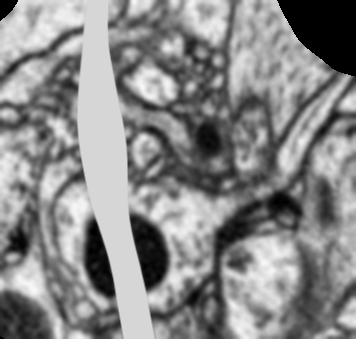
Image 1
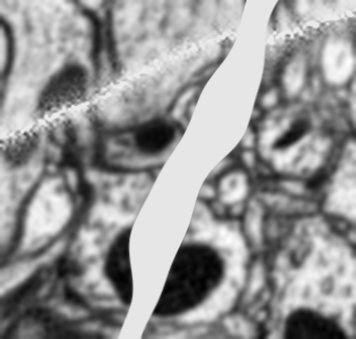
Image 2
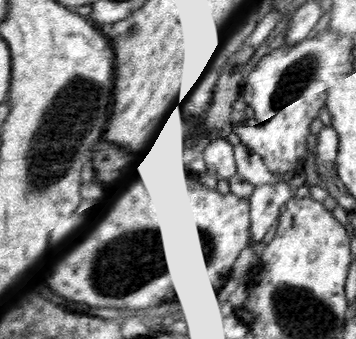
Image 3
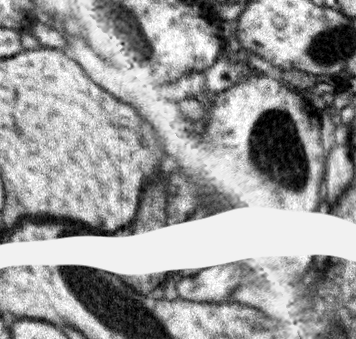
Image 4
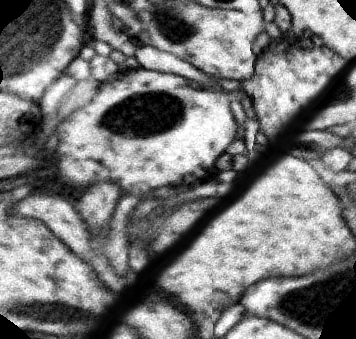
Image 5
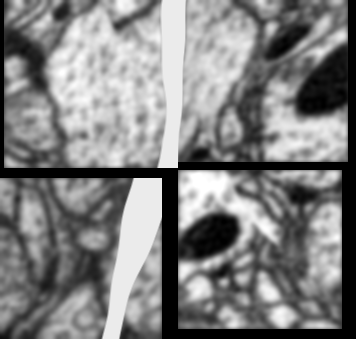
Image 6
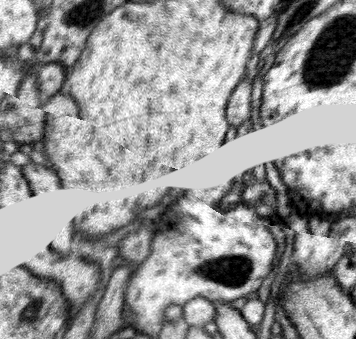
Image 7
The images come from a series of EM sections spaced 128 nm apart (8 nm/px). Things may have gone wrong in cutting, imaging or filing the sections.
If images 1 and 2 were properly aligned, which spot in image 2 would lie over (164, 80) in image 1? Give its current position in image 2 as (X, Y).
(276, 137)

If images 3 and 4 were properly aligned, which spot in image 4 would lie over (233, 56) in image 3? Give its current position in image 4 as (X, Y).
(93, 78)

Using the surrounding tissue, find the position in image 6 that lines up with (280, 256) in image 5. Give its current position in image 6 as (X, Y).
(153, 17)

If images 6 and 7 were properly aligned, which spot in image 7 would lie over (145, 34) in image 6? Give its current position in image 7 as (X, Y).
(162, 7)

